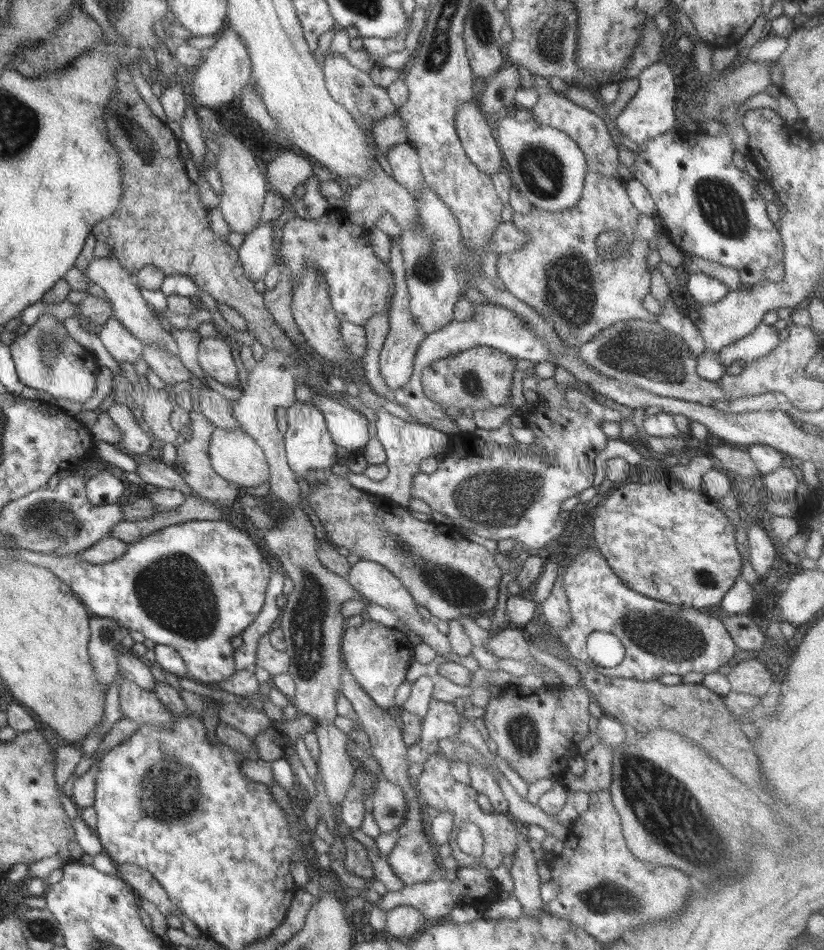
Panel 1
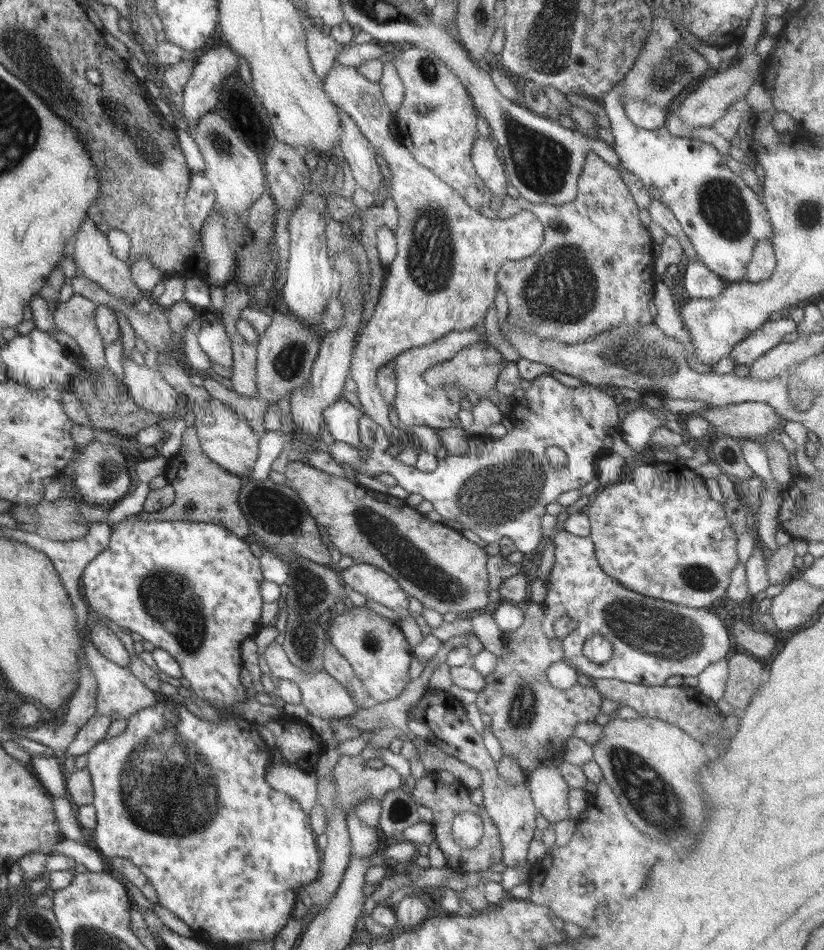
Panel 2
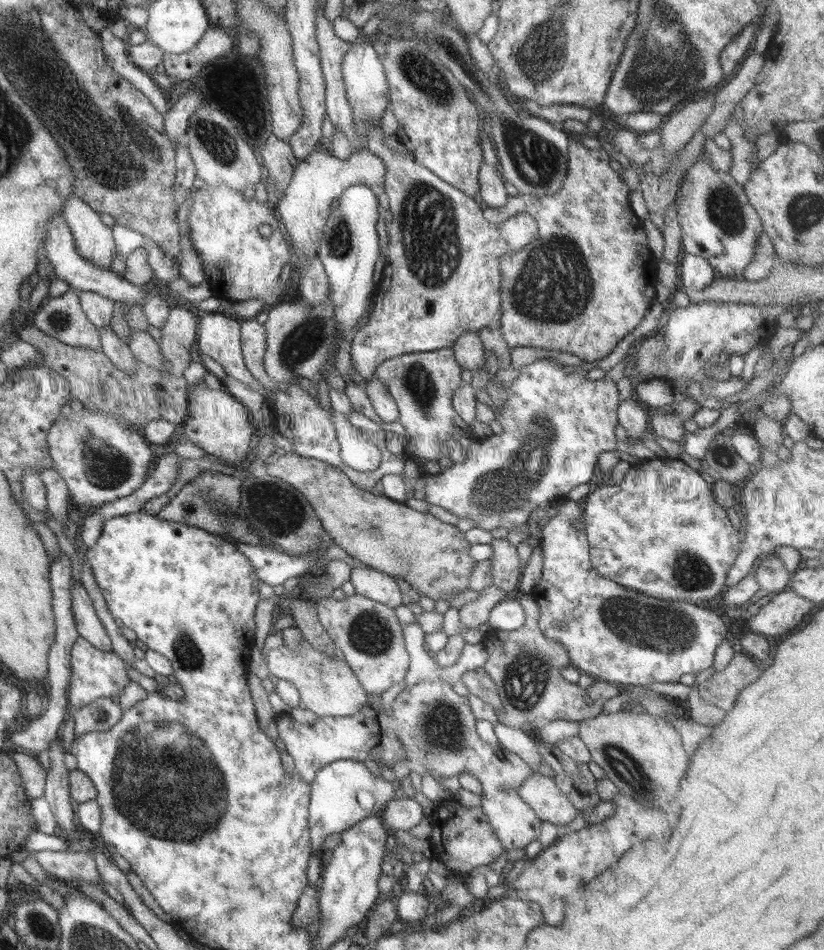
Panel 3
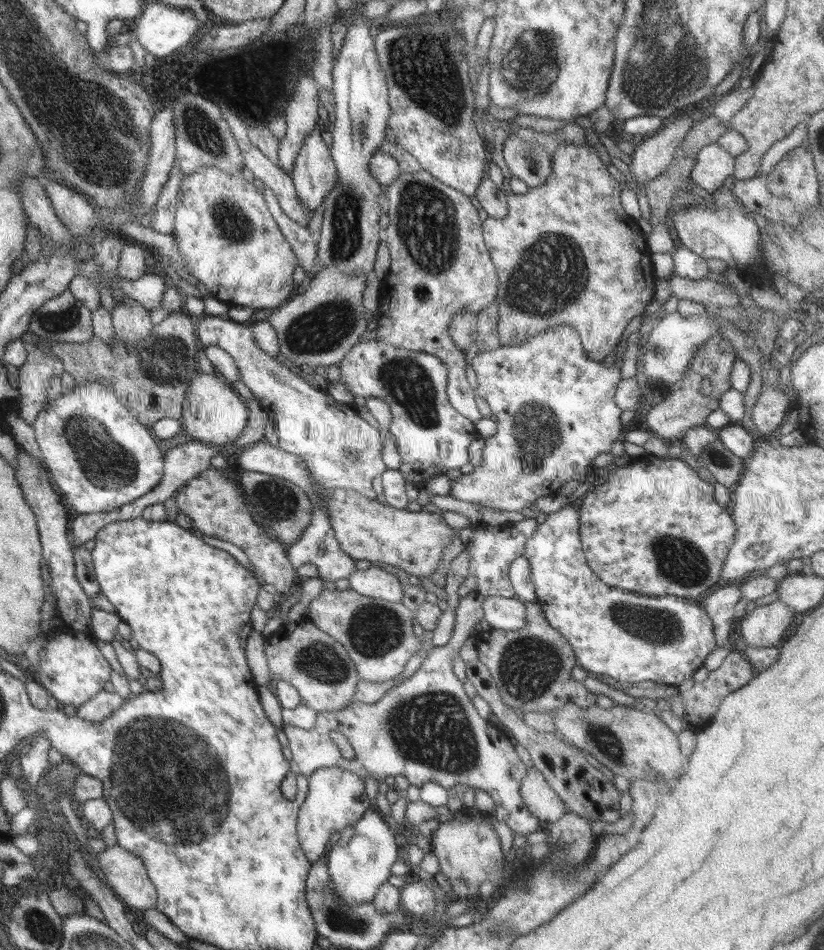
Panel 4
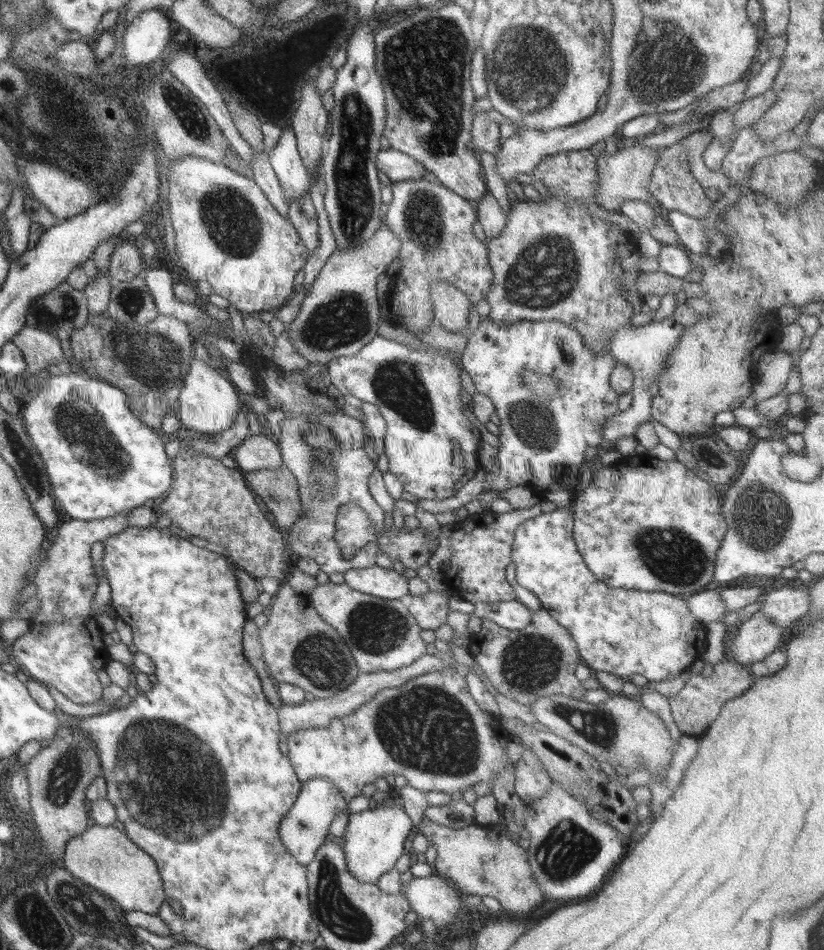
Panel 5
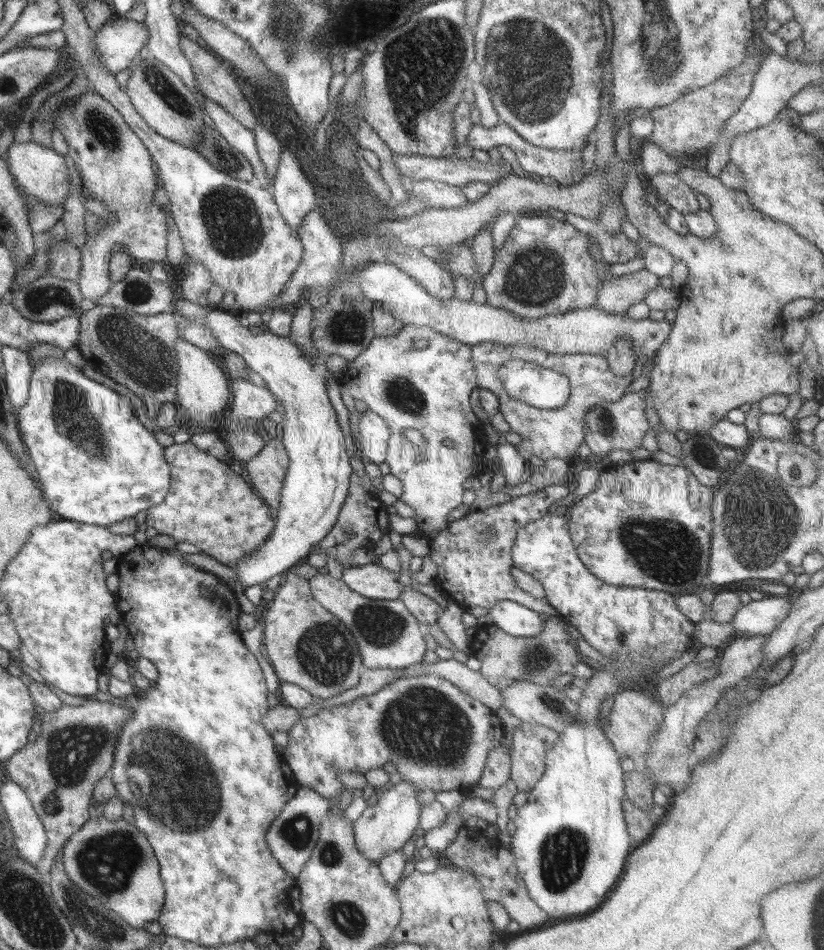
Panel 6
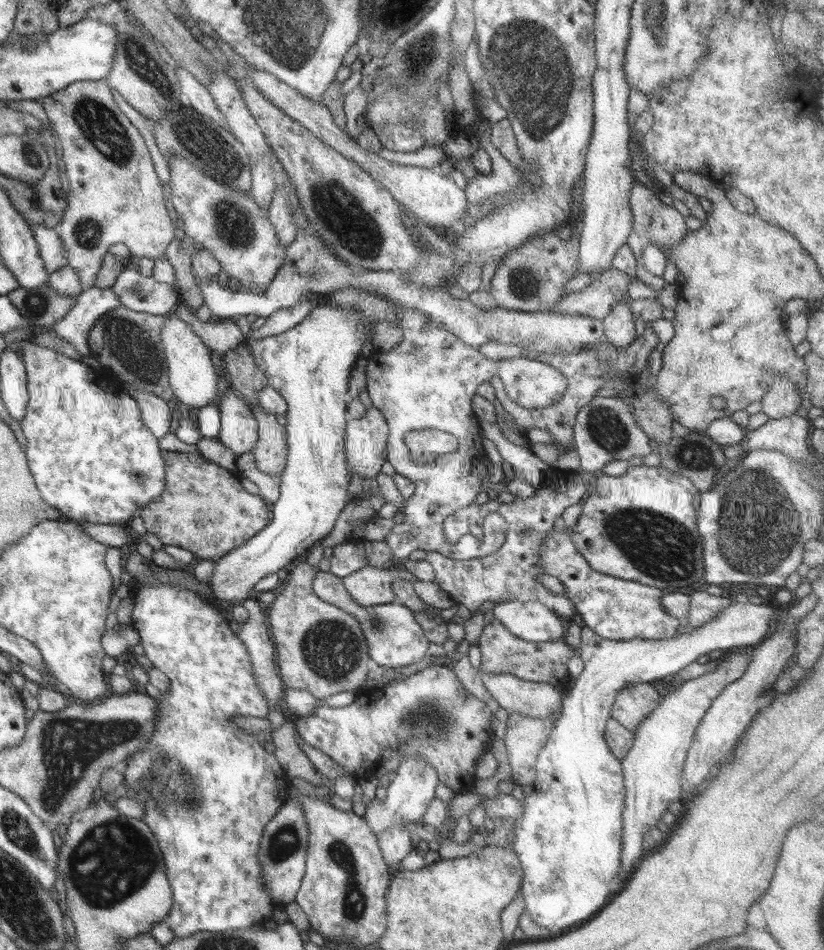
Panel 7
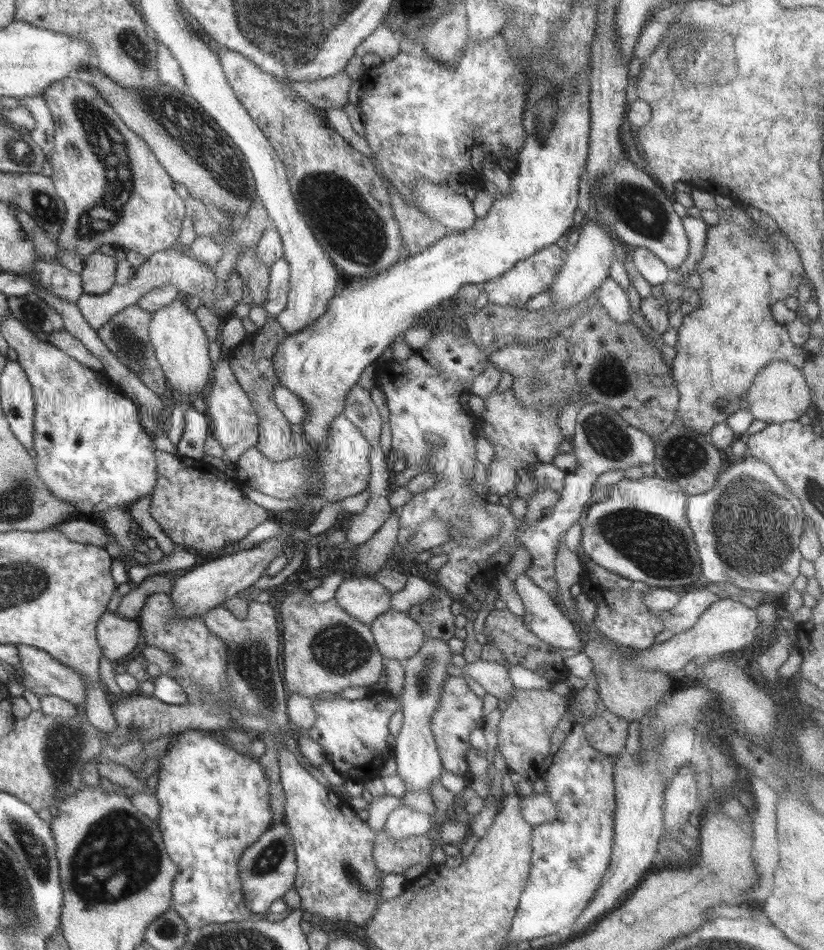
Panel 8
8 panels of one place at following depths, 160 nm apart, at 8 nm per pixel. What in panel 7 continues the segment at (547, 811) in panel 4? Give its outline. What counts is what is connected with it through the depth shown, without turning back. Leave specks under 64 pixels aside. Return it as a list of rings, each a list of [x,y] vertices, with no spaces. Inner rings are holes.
[[[517,712],[509,713],[503,740],[515,784],[528,786],[536,780],[536,764],[555,728],[555,719],[556,715],[530,718]]]

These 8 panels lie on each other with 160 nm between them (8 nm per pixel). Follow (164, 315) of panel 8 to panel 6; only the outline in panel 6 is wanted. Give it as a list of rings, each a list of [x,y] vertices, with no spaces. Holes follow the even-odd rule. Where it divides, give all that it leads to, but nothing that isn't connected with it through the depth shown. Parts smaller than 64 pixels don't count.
[[[179,337],[175,344],[177,354],[177,400],[179,414],[184,414],[186,424],[202,426],[202,430],[210,430],[214,426],[214,418],[222,414],[222,410],[230,402],[229,383],[226,374],[221,367],[214,364],[212,352],[206,352],[200,347],[188,342],[183,337]]]

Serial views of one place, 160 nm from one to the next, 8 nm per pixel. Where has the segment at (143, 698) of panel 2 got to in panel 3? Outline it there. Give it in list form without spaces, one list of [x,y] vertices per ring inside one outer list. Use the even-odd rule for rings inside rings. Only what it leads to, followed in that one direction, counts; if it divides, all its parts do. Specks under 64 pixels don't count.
[[[79,636],[73,644],[70,653],[70,668],[72,669],[67,689],[70,708],[74,710],[89,705],[99,698],[118,699],[123,690],[131,683],[123,660],[119,656],[106,656],[106,651],[98,650],[93,643]]]

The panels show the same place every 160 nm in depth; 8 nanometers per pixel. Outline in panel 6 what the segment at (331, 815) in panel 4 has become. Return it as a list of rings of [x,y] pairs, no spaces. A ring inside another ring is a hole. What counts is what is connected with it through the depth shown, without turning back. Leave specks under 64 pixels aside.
[[[300,786],[296,795],[282,809],[282,814],[272,822],[272,826],[266,834],[266,842],[268,842],[274,858],[278,858],[282,870],[286,870],[286,874],[290,874],[290,878],[298,877],[311,857],[313,848],[318,844],[320,825],[331,810],[328,801],[309,787]]]

